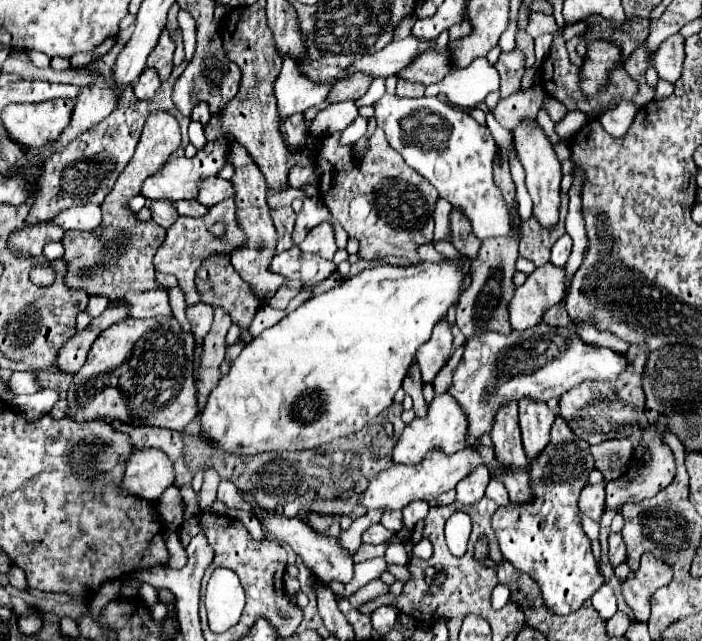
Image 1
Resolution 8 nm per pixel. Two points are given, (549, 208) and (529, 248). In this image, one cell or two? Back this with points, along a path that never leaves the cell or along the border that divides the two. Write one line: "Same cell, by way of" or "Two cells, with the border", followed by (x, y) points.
Two cells, with the border (534, 217), (538, 220), (540, 227), (548, 229), (555, 228), (555, 226), (559, 223), (560, 205), (562, 200), (561, 194)

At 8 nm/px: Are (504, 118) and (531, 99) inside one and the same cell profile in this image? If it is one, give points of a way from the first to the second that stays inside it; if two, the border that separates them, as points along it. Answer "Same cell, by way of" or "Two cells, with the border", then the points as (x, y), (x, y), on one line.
Same cell, by way of (506, 118)

